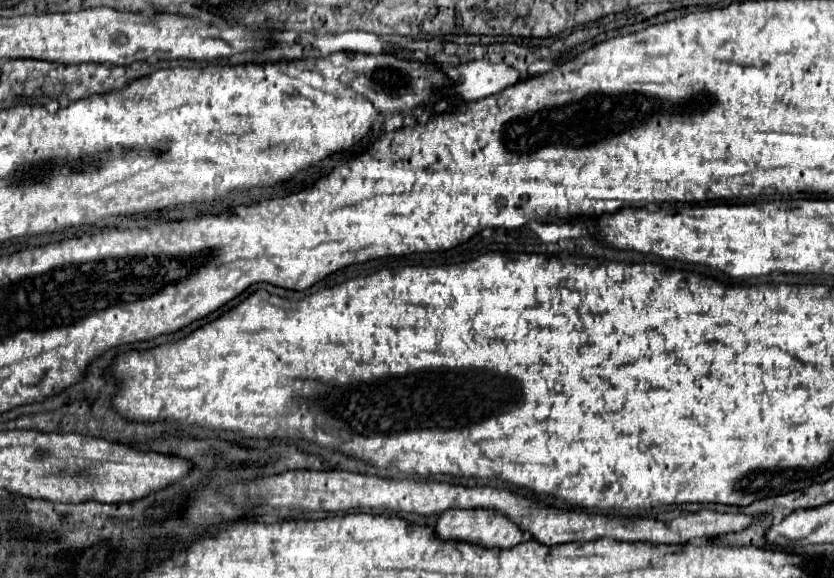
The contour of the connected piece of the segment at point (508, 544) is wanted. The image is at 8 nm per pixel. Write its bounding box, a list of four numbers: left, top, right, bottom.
[436,510,524,548]

